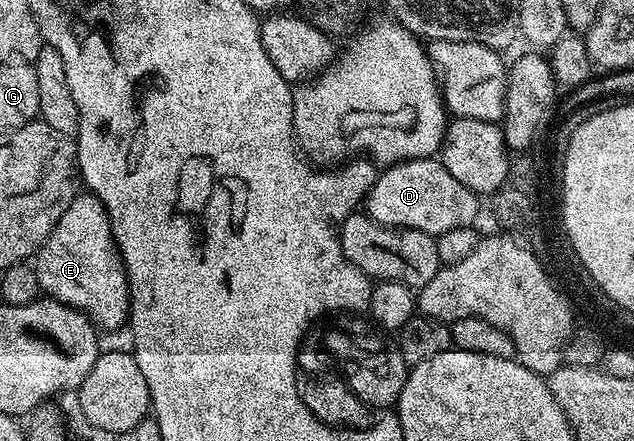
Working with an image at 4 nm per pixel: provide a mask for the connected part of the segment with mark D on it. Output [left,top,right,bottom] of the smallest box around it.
[366,158,481,236]

